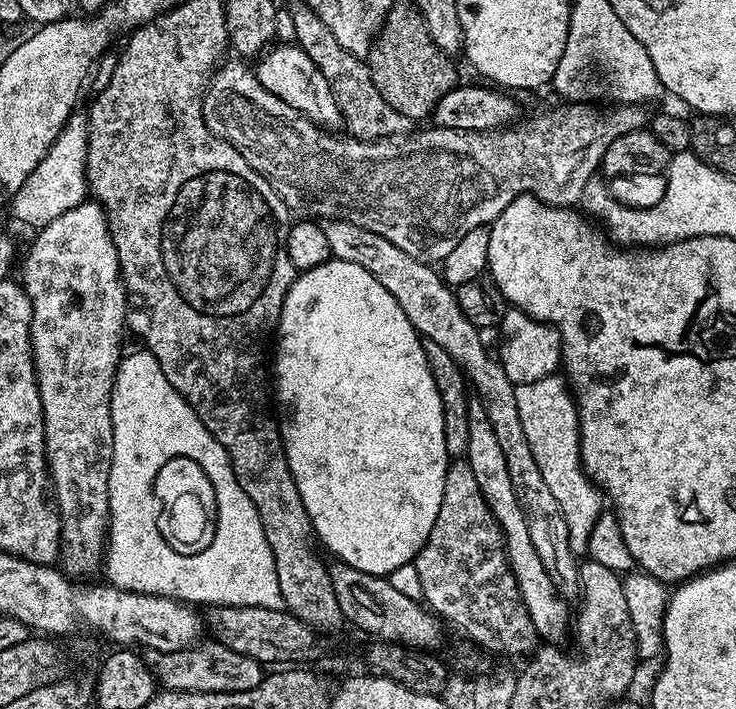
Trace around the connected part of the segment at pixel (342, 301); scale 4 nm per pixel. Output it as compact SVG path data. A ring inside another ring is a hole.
M333 258L322 266L303 269L292 281L282 302L278 339L274 344L274 408L278 413L280 437L290 474L298 486L302 506L306 506L306 514L312 520L317 541L323 547L325 544L339 563L354 566L354 570L362 570L366 574L387 577L402 565L413 563L426 538L430 538L430 530L434 530L434 518L438 518L438 510L442 506L450 463L442 418L442 398L438 394L434 374L430 374L430 366L426 362L424 340L410 318L402 314L402 306L398 306L394 294L390 294L390 290L386 290L386 286L382 286L382 282L378 282L370 270L362 270L362 266L354 266L354 262Z

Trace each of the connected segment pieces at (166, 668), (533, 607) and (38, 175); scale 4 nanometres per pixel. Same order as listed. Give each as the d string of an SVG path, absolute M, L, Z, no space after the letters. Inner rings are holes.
M211 643L180 648L177 652L155 653L151 657L150 667L157 681L174 692L233 692L250 690L262 682L266 672L257 660L246 654L238 654L238 650L230 650L225 644Z
M469 399L468 417L470 442L466 459L470 470L474 470L478 490L482 490L482 496L486 498L486 504L504 535L508 565L516 579L522 602L530 614L530 622L534 622L534 630L541 641L560 642L560 639L570 632L569 601L561 596L560 591L554 586L552 575L548 573L546 566L542 566L542 558L538 558L538 550L534 550L534 542L530 542L530 526L526 526L526 514L518 502L518 494L514 494L514 482L510 482L510 470L506 467L502 446L498 446L498 438L490 426L490 418L486 418L486 410L482 410L480 400Z
M77 110L72 113L58 138L54 138L54 146L46 150L46 158L42 158L42 162L34 166L30 178L26 178L18 194L12 196L10 209L12 208L13 218L29 224L32 230L39 230L54 222L54 218L62 218L66 210L74 210L74 206L85 203L90 192L87 161L88 118L83 111Z

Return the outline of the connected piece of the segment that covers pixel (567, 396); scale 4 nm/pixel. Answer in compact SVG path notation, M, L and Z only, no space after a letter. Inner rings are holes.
M553 374L546 378L538 378L538 382L517 384L514 399L518 401L518 414L522 418L522 430L526 433L526 442L530 442L530 451L534 453L534 462L538 462L546 487L554 494L558 506L562 506L562 514L566 514L566 530L570 530L570 550L577 554L588 551L590 533L594 530L594 522L598 522L600 513L605 511L606 500L601 489L592 483L584 464L580 461L580 415L576 409L575 395L565 377Z

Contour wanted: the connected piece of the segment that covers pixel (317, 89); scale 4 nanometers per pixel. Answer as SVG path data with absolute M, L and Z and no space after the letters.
M295 43L279 44L269 47L255 61L254 71L258 82L262 82L262 86L266 86L266 90L270 90L270 94L282 98L282 102L286 102L286 106L298 110L306 119L313 120L321 128L339 129L342 117L338 102L330 90L330 82L326 82L326 78L322 78L322 70L318 70L318 66L314 66L314 62L310 62L308 55Z

